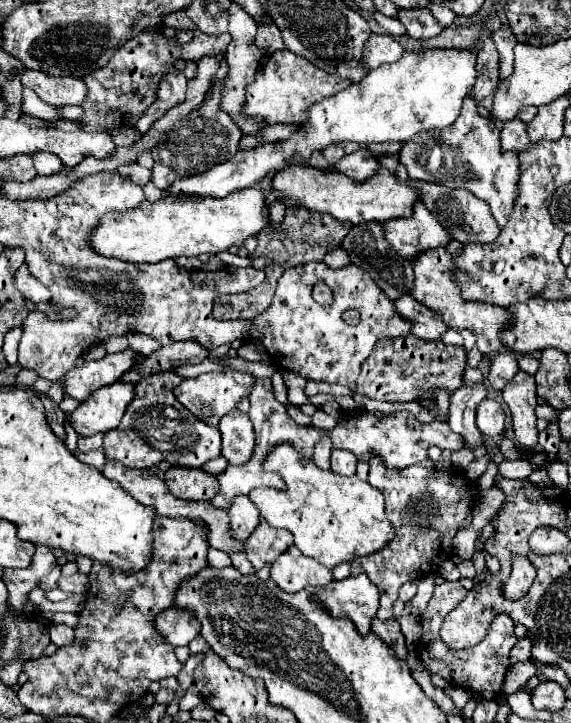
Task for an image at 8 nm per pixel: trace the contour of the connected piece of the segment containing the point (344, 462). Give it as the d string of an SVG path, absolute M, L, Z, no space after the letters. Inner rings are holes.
M332 450L332 470L340 476L354 476L356 474L356 456L344 450Z

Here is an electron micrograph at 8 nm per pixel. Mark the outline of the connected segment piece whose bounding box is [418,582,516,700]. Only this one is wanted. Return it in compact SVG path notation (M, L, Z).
M444 582L438 584L434 588L434 596L428 602L426 610L420 614L420 622L422 622L422 640L418 646L418 654L422 664L426 666L426 670L430 674L438 674L442 676L446 682L452 682L464 690L468 690L472 696L476 696L478 700L494 700L500 694L500 688L504 684L504 674L510 666L510 650L516 644L516 636L514 636L514 622L508 614L498 614L486 634L486 640L482 640L476 648L468 648L468 650L450 650L446 648L446 644L440 638L440 626L444 616L454 610L454 606L468 594L468 590L460 584L460 582Z

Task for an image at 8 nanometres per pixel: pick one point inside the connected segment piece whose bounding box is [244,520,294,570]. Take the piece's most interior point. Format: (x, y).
(265, 545)

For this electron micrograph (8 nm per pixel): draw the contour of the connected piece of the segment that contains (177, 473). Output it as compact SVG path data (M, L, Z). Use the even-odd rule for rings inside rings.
M170 468L164 476L170 492L184 500L212 500L220 490L218 478L204 470Z

